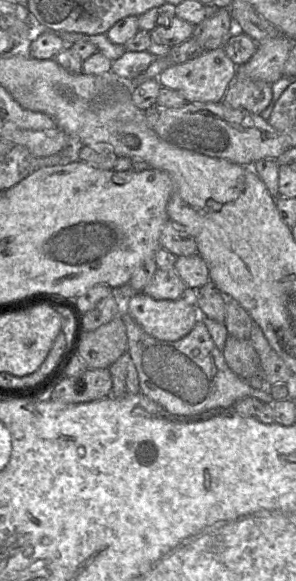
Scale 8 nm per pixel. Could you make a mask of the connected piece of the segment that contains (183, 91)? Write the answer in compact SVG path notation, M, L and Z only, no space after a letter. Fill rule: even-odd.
M223 48L204 51L198 57L181 64L171 64L157 80L162 87L180 93L188 103L219 103L237 74L237 66Z

